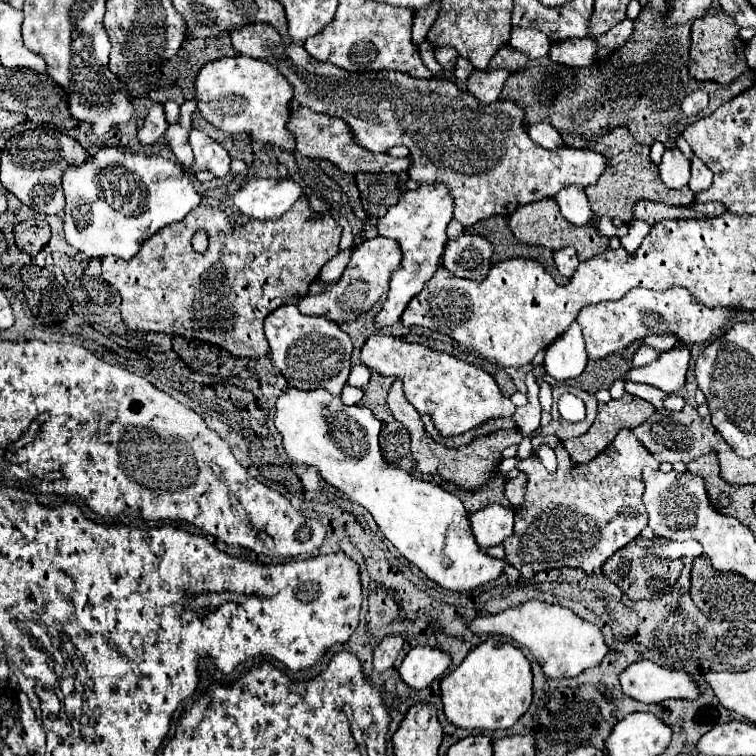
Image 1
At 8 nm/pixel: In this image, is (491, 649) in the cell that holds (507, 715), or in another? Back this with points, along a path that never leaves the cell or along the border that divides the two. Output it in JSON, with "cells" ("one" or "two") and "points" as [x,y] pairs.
{"cells":"one","points":[[499,683]]}

